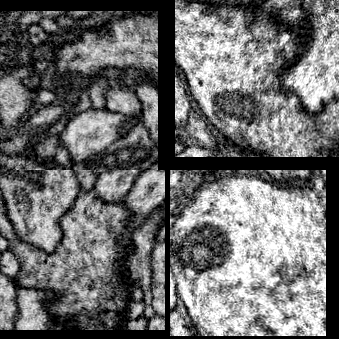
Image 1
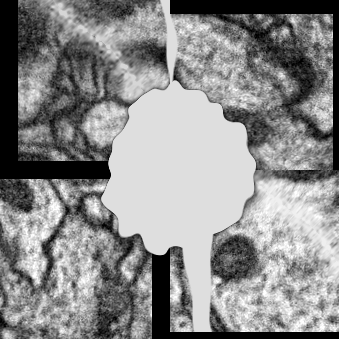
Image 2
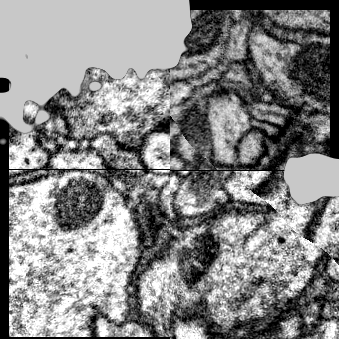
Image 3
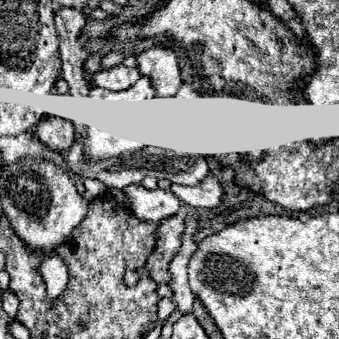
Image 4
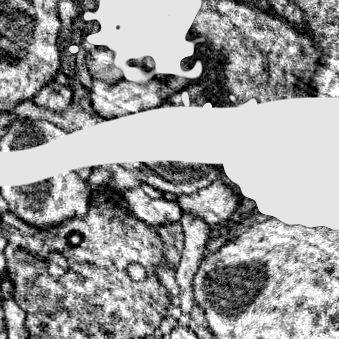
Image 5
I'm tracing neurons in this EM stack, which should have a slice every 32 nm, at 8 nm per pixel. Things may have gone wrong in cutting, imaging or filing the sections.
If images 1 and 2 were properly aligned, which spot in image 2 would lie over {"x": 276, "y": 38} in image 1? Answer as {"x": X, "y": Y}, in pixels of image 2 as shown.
{"x": 273, "y": 73}

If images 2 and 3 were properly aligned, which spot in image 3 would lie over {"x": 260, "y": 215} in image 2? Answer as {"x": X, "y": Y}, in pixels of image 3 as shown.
{"x": 115, "y": 226}

